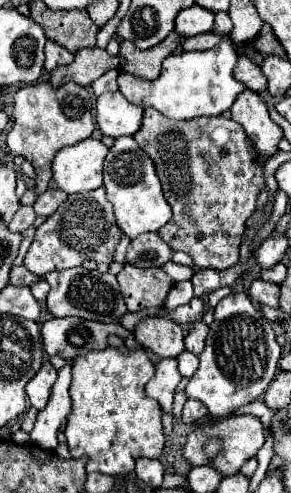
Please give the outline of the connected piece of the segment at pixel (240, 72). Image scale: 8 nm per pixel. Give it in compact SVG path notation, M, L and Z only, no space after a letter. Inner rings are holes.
M241 56L235 70L233 70L235 78L239 82L243 82L249 90L255 90L255 92L263 92L267 88L267 80L261 72L261 68L257 64L253 64L247 56Z

